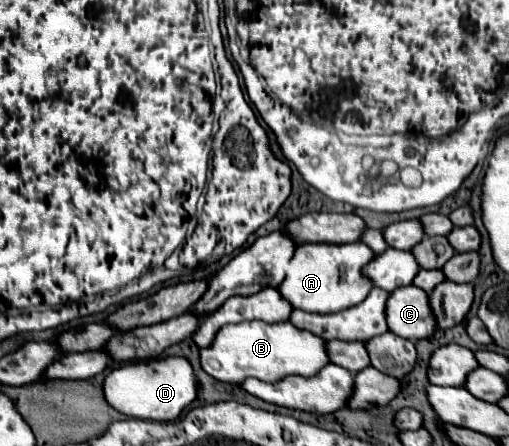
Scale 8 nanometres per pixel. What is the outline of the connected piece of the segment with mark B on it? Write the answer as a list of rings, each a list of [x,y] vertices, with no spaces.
[[[239,322],[233,326],[223,326],[217,332],[217,338],[209,348],[201,350],[201,366],[207,374],[217,380],[241,384],[245,378],[259,378],[263,382],[277,382],[277,378],[285,378],[291,374],[299,376],[315,376],[323,366],[327,366],[329,352],[327,342],[317,336],[309,334],[309,330],[301,330],[291,322]]]

